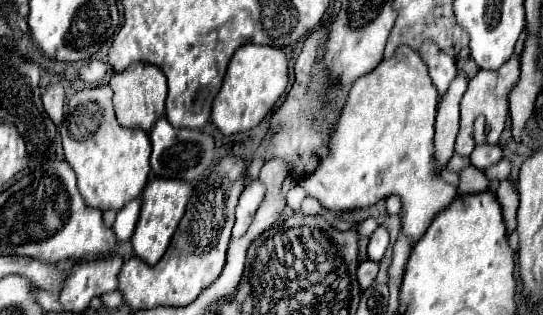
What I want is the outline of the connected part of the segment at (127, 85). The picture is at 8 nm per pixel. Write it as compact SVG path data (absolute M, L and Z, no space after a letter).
M133 65L131 69L117 73L111 77L109 87L113 89L113 107L117 115L117 123L123 127L141 129L145 133L151 131L155 121L165 113L165 99L167 99L167 79L161 69L153 65Z

